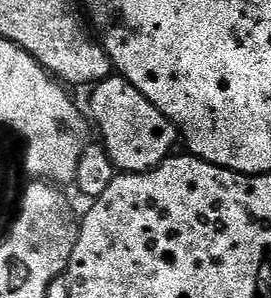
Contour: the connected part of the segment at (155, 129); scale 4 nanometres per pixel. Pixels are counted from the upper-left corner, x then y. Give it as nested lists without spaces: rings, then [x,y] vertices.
[[[113,73],[103,79],[101,83],[95,84],[91,91],[92,115],[90,111],[90,119],[95,130],[96,127],[100,130],[99,138],[104,144],[104,148],[110,153],[110,161],[114,161],[117,172],[149,171],[173,154],[172,146],[178,143],[176,126],[145,95],[138,93],[138,89],[134,89],[134,85],[130,85],[130,81],[126,81],[123,75]]]

